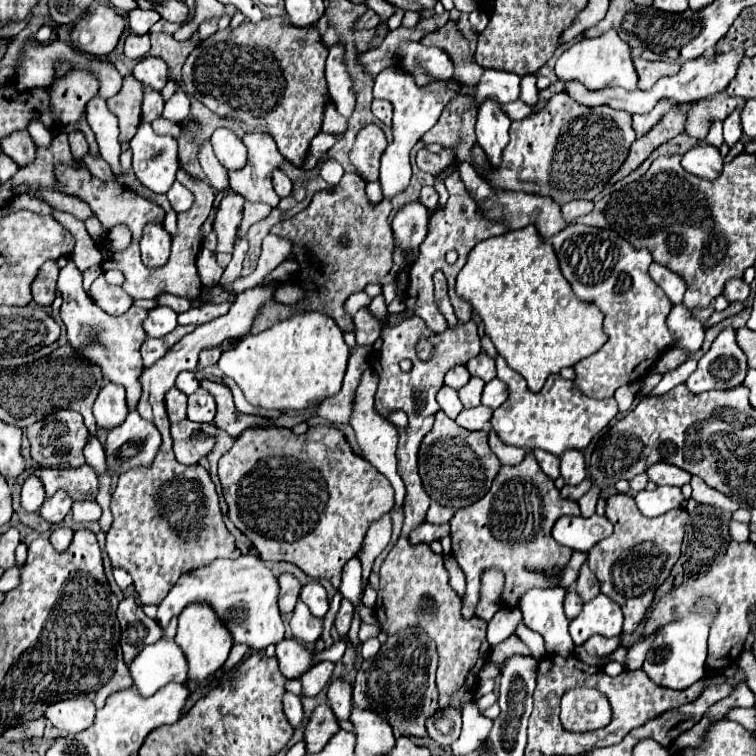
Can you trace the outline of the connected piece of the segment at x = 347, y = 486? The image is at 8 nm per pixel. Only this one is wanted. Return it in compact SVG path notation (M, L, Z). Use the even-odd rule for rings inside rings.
M311 426L309 432L305 432L303 436L295 436L287 428L249 428L249 430L245 430L235 440L235 444L231 446L231 450L221 456L221 460L219 460L219 480L221 480L221 486L223 486L223 498L225 498L227 506L229 506L229 510L227 510L229 520L251 540L251 544L259 552L261 560L291 562L291 564L299 566L311 578L327 578L335 588L339 588L339 584L341 584L341 570L343 570L343 566L353 556L357 556L357 552L361 550L363 536L365 536L367 528L371 526L371 522L375 522L383 514L391 512L391 508L395 504L395 500L393 500L393 488L391 488L389 480L383 474L379 474L369 462L365 462L363 458L355 456L351 452L351 448L349 448L343 432L339 432L337 428L331 428L331 426Z

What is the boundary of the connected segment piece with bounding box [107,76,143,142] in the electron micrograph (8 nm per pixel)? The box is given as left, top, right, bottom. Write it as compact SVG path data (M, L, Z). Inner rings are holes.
M133 76L123 80L123 88L117 96L107 100L107 106L113 114L117 114L119 118L119 140L121 142L129 142L141 122L141 100L143 100L143 90L141 90L141 82L135 80Z

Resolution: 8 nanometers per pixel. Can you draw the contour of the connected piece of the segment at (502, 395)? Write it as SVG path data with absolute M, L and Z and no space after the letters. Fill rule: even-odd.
M499 378L491 380L485 384L483 396L481 396L481 404L489 406L489 408L497 408L507 400L507 384L501 382Z

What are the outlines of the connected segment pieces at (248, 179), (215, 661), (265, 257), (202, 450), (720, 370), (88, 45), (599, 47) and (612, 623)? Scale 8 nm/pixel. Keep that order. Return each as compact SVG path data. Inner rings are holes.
M247 134L243 138L249 158L241 170L231 170L227 174L229 188L241 194L247 202L265 202L271 208L277 208L279 196L271 184L271 170L279 168L279 150L271 136L267 134Z
M193 602L179 614L179 628L177 628L175 642L187 654L189 680L203 680L209 674L213 674L215 670L219 670L225 664L229 650L233 646L231 632L223 624L223 620L219 620L217 612L205 602Z
M268 234L262 242L259 264L257 264L255 272L247 278L239 278L239 280L223 286L223 290L241 294L243 290L257 286L267 276L267 272L275 270L275 266L279 266L287 258L287 250L292 250L292 244L289 240Z
M181 420L171 424L173 452L181 464L197 464L215 444L217 428L213 424L197 424L191 420Z
M725 328L711 350L699 360L697 370L685 380L693 394L707 390L731 390L739 386L747 372L747 358L735 342L735 330Z
M95 6L73 28L71 42L85 54L107 56L115 50L125 30L123 16L111 6Z
M615 30L605 32L597 38L583 38L575 42L571 48L567 48L555 64L555 74L563 82L577 80L587 90L603 90L609 86L621 86L627 90L637 88L637 74L635 66L631 62L631 48L615 34Z
M599 594L597 598L583 604L583 610L577 618L571 620L569 630L575 646L581 646L587 638L601 634L601 636L621 636L623 626L623 612L611 598Z

